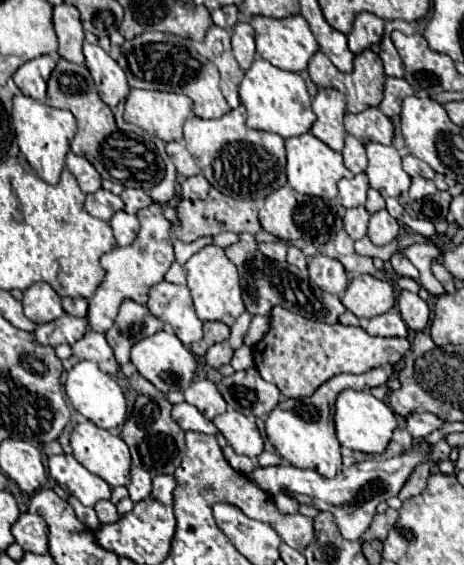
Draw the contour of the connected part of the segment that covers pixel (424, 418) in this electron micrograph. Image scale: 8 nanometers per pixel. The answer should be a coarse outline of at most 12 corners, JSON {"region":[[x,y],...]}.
{"region":[[413,413],[407,429],[425,437],[441,429],[445,421],[435,413]]}

